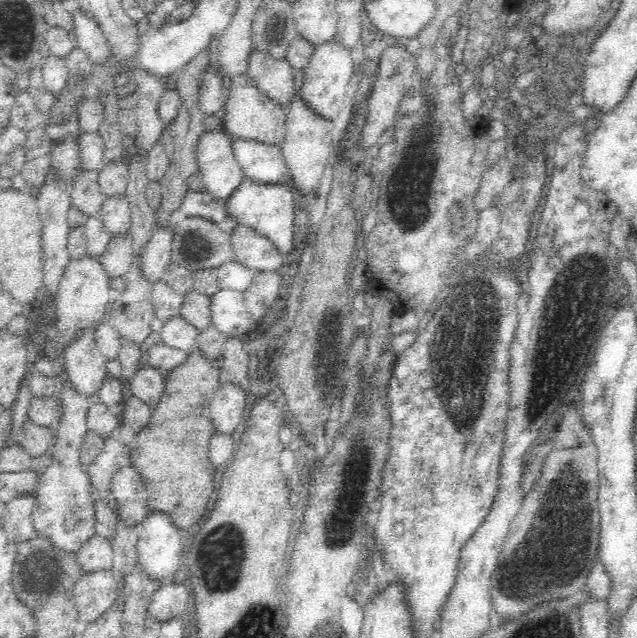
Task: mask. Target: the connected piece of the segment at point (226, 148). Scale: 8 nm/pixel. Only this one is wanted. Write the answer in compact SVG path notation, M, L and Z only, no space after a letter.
M224 130L204 131L198 142L196 179L212 196L226 200L246 178L234 151L234 139Z

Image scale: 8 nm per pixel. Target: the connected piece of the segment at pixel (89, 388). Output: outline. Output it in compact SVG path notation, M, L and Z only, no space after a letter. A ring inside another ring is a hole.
M93 330L85 332L83 337L65 352L65 367L70 372L70 381L78 394L95 399L108 376L108 360L98 354L98 347L92 336Z

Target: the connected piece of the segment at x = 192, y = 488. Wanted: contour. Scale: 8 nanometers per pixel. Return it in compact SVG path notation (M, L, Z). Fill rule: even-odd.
M197 348L192 349L188 360L166 373L164 394L153 407L148 424L136 434L136 444L131 448L132 462L138 470L142 470L142 480L148 490L148 508L162 510L170 516L174 526L182 530L190 530L196 522L200 522L206 514L210 492L214 490L214 466L208 458L208 440L212 438L212 422L210 422L209 403L211 391L218 386L219 374L214 361L207 359Z

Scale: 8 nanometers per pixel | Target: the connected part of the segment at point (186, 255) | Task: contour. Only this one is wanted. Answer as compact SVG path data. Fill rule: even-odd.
M185 218L176 226L171 262L192 272L218 268L234 260L231 235L202 218Z

